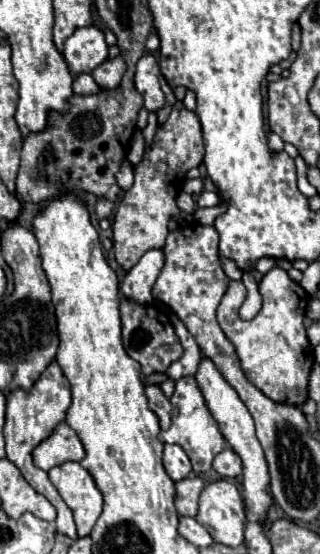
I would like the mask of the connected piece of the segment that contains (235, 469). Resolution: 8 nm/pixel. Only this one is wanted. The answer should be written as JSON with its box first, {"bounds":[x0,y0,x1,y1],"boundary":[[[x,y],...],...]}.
{"bounds":[212,448,242,478],"boundary":[[[232,448],[222,450],[214,458],[214,464],[212,466],[214,466],[214,470],[220,476],[226,476],[226,478],[238,478],[242,474],[242,460],[240,460],[240,456]]]}

